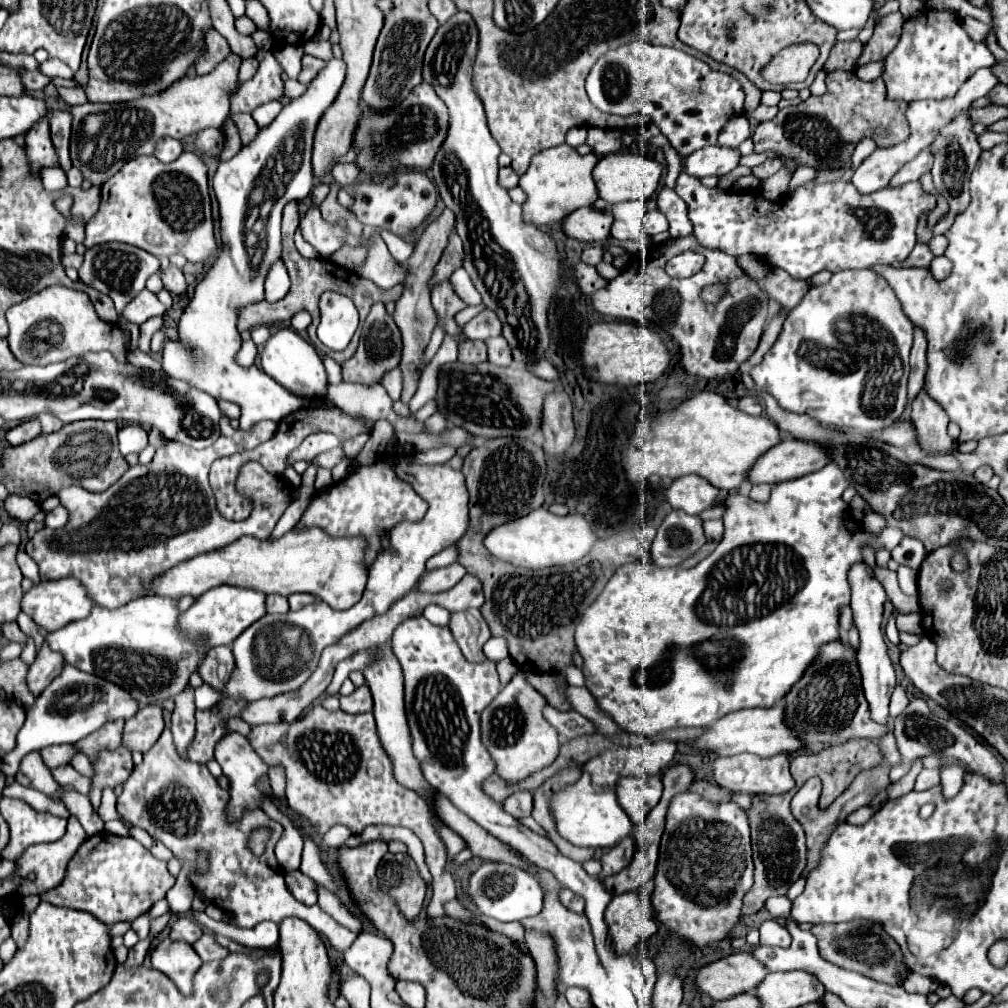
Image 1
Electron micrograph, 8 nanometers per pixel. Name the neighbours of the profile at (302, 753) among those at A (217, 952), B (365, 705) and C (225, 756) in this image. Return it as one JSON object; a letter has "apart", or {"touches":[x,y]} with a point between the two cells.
{"A":"apart","B":{"touches":[355,713]},"C":{"touches":[255,753]}}

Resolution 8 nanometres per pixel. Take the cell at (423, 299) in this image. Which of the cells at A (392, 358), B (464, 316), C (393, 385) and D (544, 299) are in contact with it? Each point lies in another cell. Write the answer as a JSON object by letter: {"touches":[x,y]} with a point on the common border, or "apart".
{"A":{"touches":[401,338]},"B":"apart","C":{"touches":[401,381]},"D":{"touches":[454,216]}}

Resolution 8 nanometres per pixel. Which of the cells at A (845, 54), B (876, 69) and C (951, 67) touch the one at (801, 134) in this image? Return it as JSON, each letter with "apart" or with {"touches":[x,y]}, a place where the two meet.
{"A":{"touches":[841,69]},"B":{"touches":[865,80]},"C":{"touches":[886,95]}}

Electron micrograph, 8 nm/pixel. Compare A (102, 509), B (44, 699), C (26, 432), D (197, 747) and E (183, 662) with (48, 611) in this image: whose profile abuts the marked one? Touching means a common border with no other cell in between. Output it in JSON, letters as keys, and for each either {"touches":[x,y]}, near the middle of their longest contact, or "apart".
{"A":{"touches":[76,580]},"B":"apart","C":"apart","D":"apart","E":{"touches":[70,621]}}

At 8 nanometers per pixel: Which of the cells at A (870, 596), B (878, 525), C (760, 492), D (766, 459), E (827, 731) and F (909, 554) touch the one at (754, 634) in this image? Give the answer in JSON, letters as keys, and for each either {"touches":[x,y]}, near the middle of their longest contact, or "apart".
{"A":{"touches":[848,579]},"B":{"touches":[868,532]},"C":{"touches":[760,502]},"D":{"touches":[802,476]},"E":{"touches":[809,663]},"F":{"touches":[897,544]}}

